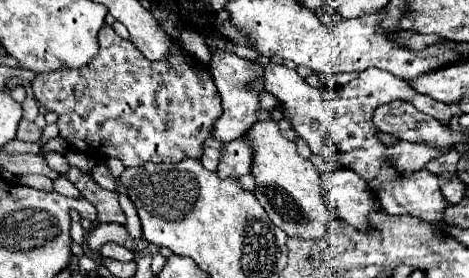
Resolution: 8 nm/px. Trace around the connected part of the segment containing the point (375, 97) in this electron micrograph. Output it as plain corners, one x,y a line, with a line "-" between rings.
268,63
264,65
264,89
280,101
284,119
290,121
296,135
302,141
306,141
308,149
314,155
322,155
328,165
340,165
340,167
352,169
362,179
366,179
366,183
378,177
378,171
380,167
384,167
384,163
394,167
396,173
402,173
402,175
416,173
426,169
426,165
432,159
438,159
440,155
452,149
452,147
442,149
428,143
408,143
408,141
398,141
388,147
378,139
378,129
372,123
372,115
380,105
386,105
392,101
406,101
414,105
418,111
434,117
438,123
450,125
450,119
452,119
450,105
438,103
436,99
430,99
428,95
416,93
406,81
382,69
368,67
348,85
326,91
326,89
308,87
308,83
296,73
296,69

